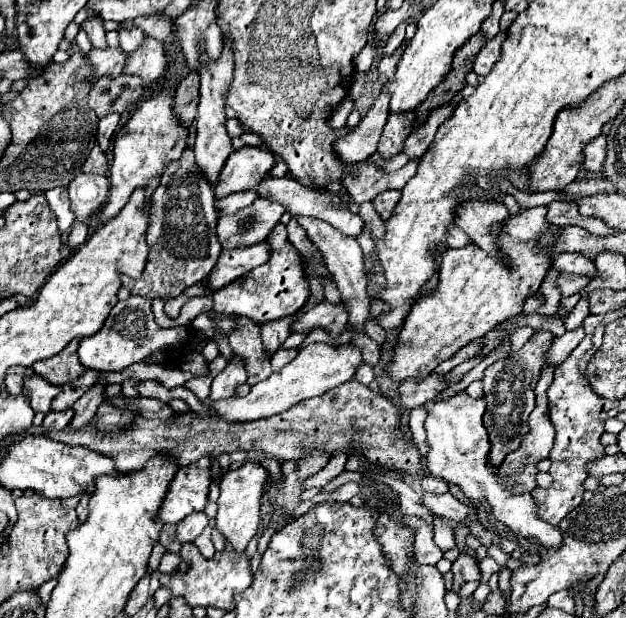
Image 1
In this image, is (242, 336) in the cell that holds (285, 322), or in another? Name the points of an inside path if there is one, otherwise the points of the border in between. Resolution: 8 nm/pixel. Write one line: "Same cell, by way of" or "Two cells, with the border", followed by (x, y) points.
Two cells, with the border (260, 324), (263, 345), (265, 346), (266, 354), (270, 356)

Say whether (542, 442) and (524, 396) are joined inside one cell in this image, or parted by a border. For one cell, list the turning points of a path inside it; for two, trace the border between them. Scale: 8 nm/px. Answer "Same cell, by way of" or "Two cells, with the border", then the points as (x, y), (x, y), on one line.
Two cells, with the border (515, 449), (519, 448), (519, 445), (521, 444), (523, 437), (529, 432), (528, 420), (536, 405), (535, 389), (540, 374)

